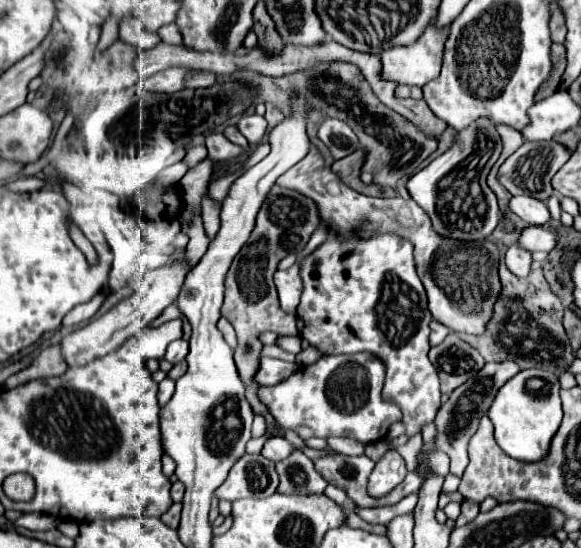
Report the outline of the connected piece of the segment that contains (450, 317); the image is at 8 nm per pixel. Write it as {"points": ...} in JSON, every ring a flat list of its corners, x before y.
{"points":[[310,148,310,154,300,160,296,166,292,166,288,172,284,172,278,178,278,186,296,190,298,194,304,194,306,198,312,198,320,210,320,222,328,230,332,230,336,236,344,240,352,238,370,238,374,234,396,234,404,240,410,240,414,244,414,256,418,266,418,278,422,280,426,294,428,294,428,308,432,312,432,318,444,326,448,326,452,332,458,334,472,334,482,336,488,328,488,318,492,318,492,306,496,298,500,298,500,276,498,276,498,262,502,258,502,252,498,246,490,240,484,240,484,248,478,248,478,242,456,242,454,238,446,238,442,234,436,234,432,230,432,222,424,210,414,200,404,200,400,196,396,198,370,198,364,194,358,194,356,190,348,188,330,168,326,168,322,156,316,152,316,148]]}

